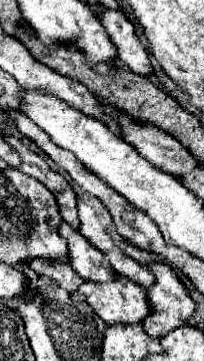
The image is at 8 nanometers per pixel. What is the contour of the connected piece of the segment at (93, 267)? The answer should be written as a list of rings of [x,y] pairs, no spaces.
[[[61,223],[59,235],[67,241],[69,257],[71,257],[69,263],[73,267],[73,271],[77,271],[85,281],[95,281],[95,283],[103,281],[105,283],[105,281],[113,281],[119,277],[109,267],[105,255],[101,255],[101,251],[97,251],[79,231],[75,231],[67,223]]]

